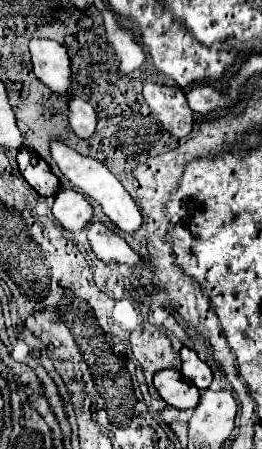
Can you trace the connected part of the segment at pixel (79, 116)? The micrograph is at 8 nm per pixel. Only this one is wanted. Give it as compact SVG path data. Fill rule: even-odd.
M72 96L68 100L68 122L76 136L90 138L96 130L96 112L92 104L82 100L80 96Z

